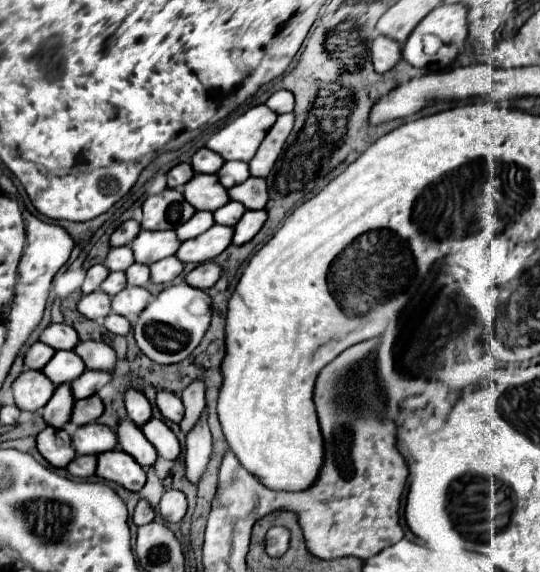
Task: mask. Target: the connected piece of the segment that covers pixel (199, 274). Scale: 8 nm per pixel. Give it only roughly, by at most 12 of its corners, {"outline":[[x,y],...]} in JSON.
{"outline":[[213,261],[201,263],[187,273],[187,285],[207,291],[221,277]]}

